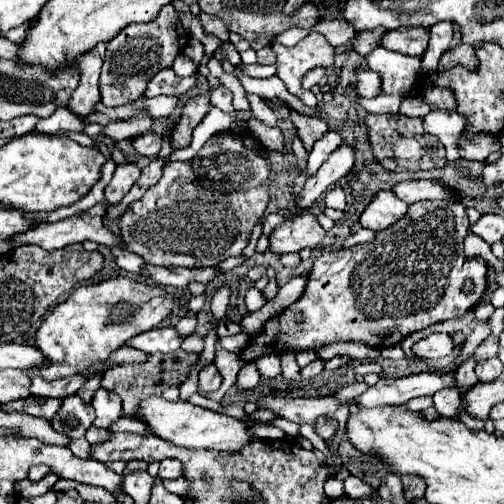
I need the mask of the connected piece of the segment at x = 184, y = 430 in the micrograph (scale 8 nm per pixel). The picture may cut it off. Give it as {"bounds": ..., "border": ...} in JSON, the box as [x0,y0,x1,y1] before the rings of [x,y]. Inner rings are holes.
{"bounds":[140,397,254,451],"border":[[[148,397],[142,401],[140,407],[140,419],[148,423],[148,427],[152,429],[154,435],[158,435],[160,439],[166,439],[174,445],[182,445],[186,449],[212,449],[212,451],[240,451],[244,445],[248,445],[250,441],[254,441],[254,435],[248,433],[248,425],[236,417],[224,415],[224,413],[216,413],[192,403],[184,403],[184,401],[166,401],[162,397]]]}

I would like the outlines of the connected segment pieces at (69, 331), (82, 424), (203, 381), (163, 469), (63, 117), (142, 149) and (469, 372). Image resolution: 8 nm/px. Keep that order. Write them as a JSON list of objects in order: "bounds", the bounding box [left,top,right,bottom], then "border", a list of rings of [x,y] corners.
[{"bounds":[24,277,172,379],"border":[[[118,277],[106,279],[92,285],[78,287],[64,303],[58,303],[52,313],[42,321],[34,339],[42,355],[46,355],[46,367],[36,367],[34,371],[24,371],[28,377],[42,375],[42,379],[70,377],[86,363],[98,363],[98,359],[108,359],[108,355],[122,345],[126,345],[134,335],[150,331],[162,323],[172,311],[172,295],[168,295],[158,285],[138,283],[134,279]]]},{"bounds":[52,395,94,439],"border":[[[72,395],[62,401],[60,411],[52,419],[52,425],[56,431],[68,435],[70,439],[78,439],[84,437],[92,421],[94,421],[94,407],[84,403],[78,395]]]},{"bounds":[198,363,222,393],"border":[[[214,363],[206,365],[198,375],[198,391],[206,391],[206,393],[216,391],[220,387],[220,383],[222,383],[222,377],[220,377]]]},{"bounds":[158,459,184,481],"border":[[[164,459],[160,461],[160,473],[158,477],[164,481],[164,479],[178,479],[178,477],[184,477],[184,467],[182,463],[178,463],[178,459]]]},{"bounds":[36,107,84,133],"border":[[[60,107],[56,109],[48,119],[40,119],[36,131],[42,133],[84,133],[84,123],[68,109]]]},{"bounds":[134,131,164,157],"border":[[[148,131],[148,133],[142,133],[134,139],[134,149],[144,155],[144,157],[158,157],[160,151],[164,147],[164,135],[162,133],[154,133],[154,131]]]},{"bounds":[454,357,478,393],"border":[[[470,357],[466,363],[462,363],[460,367],[458,367],[458,371],[454,373],[454,379],[456,379],[456,383],[458,383],[458,389],[460,389],[460,393],[466,393],[470,387],[474,387],[476,383],[478,383],[478,379],[476,379],[476,375],[474,375],[474,365],[476,365],[476,361]]]}]

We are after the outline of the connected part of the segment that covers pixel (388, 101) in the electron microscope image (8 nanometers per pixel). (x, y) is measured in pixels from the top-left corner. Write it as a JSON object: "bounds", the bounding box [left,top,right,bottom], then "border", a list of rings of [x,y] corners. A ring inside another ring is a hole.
{"bounds":[358,93,402,114],"border":[[[385,93],[371,99],[360,98],[358,104],[366,111],[372,114],[396,114],[399,113],[399,107],[402,98],[397,95],[388,95]]]}

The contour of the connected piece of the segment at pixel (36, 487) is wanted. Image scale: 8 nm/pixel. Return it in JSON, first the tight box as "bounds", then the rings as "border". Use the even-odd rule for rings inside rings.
{"bounds":[16,473,58,499],"border":[[[48,473],[44,479],[40,481],[30,481],[30,479],[22,479],[16,483],[16,491],[20,497],[24,499],[34,499],[38,495],[44,495],[46,491],[50,491],[54,487],[54,483],[58,481],[58,477],[54,473]]]}

